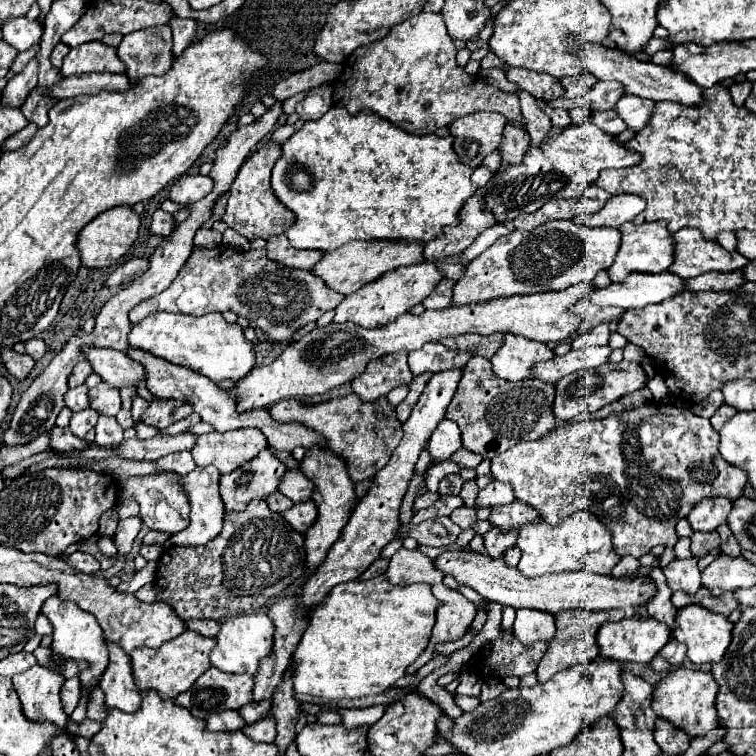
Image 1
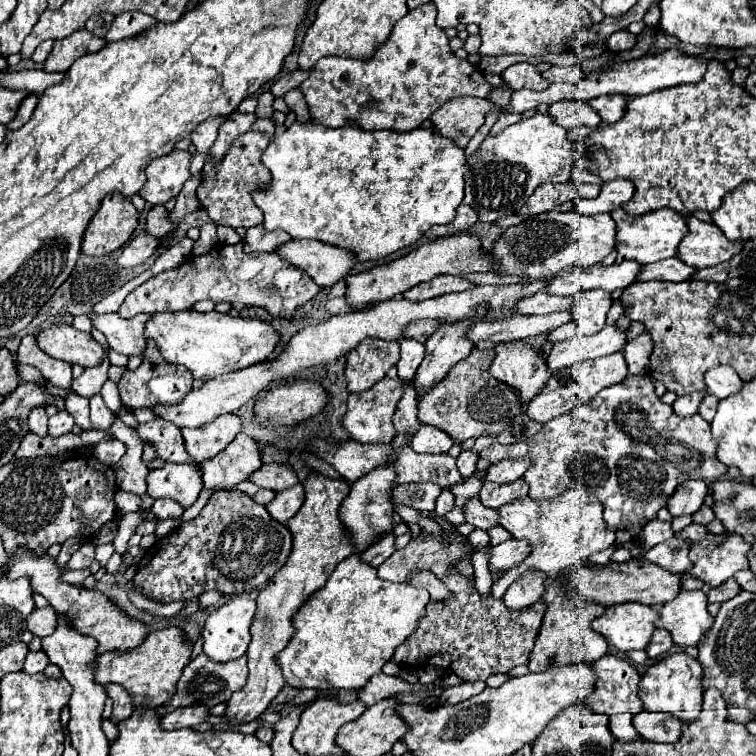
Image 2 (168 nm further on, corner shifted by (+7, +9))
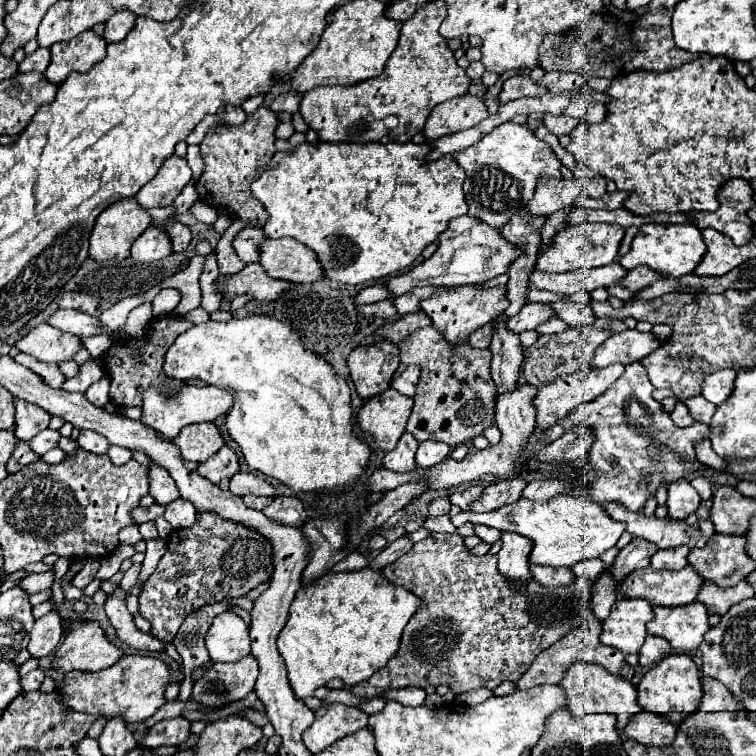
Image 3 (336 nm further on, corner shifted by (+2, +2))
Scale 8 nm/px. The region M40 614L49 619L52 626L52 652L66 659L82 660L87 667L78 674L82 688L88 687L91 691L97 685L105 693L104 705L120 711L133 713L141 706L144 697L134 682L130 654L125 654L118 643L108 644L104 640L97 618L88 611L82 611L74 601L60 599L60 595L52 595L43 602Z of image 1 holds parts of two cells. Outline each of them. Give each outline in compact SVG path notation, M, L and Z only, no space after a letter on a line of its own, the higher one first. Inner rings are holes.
M57 594L52 595L43 602L40 614L45 615L46 619L49 619L50 626L52 626L52 644L50 644L52 652L58 653L62 658L86 662L87 667L79 672L78 679L81 682L82 688L88 687L90 691L93 690L109 666L108 642L104 640L97 618L94 618L94 615L88 611L82 611L81 607L78 607L74 601L60 599L60 595Z
M118 643L108 644L109 666L98 685L105 693L104 705L133 713L141 706L144 697L134 682L130 654L125 654Z

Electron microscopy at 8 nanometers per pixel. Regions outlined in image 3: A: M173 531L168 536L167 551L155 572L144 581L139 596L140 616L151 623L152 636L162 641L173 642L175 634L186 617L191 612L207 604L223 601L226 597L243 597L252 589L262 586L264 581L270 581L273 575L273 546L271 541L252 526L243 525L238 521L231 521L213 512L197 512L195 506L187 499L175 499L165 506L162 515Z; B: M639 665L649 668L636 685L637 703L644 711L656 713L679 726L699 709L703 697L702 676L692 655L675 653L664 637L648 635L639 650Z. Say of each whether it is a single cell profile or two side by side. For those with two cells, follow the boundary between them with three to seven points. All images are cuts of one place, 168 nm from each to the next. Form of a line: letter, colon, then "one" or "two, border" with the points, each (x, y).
A: two, border (199, 513), (194, 523), (189, 527), (174, 529)
B: two, border (674, 653), (667, 654), (649, 668)

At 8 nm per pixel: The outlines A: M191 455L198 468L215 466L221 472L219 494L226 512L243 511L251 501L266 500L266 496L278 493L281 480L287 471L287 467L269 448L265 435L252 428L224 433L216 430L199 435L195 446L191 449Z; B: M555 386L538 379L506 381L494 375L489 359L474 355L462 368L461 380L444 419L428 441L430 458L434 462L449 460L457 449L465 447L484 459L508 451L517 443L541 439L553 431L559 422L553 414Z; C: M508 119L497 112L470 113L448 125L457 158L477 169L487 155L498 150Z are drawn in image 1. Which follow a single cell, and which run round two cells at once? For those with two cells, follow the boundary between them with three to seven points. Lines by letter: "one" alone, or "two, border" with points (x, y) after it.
A: two, border (268, 448), (263, 448), (235, 470), (221, 476)
B: two, border (445, 418), (450, 419), (458, 427), (462, 446)
C: one

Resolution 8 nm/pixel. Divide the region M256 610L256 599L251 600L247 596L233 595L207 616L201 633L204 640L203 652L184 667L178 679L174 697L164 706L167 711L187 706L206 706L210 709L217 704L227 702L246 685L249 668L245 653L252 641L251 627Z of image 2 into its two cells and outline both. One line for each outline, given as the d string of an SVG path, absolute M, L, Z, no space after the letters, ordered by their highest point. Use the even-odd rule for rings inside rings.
M233 595L207 616L202 629L203 651L213 662L224 663L245 655L252 641L251 627L257 610L257 600Z
M203 651L184 667L184 671L182 671L177 682L177 691L164 708L167 711L182 709L187 706L206 706L210 709L217 704L227 702L235 693L238 693L246 685L248 676L247 655L239 656L236 660L218 663L213 662Z

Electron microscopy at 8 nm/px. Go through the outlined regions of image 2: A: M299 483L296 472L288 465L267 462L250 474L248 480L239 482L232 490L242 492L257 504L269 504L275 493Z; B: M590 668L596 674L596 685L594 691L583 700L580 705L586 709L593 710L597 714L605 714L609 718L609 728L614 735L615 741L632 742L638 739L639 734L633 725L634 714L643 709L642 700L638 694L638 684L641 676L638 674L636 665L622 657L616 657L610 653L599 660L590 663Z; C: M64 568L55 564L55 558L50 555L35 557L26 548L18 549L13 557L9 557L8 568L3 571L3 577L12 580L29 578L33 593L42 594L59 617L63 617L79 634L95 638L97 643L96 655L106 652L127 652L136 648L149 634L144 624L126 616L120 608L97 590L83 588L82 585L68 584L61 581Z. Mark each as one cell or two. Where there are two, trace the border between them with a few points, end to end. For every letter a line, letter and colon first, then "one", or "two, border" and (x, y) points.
A: two, border (247, 480), (266, 487), (274, 493)
B: one
C: one

